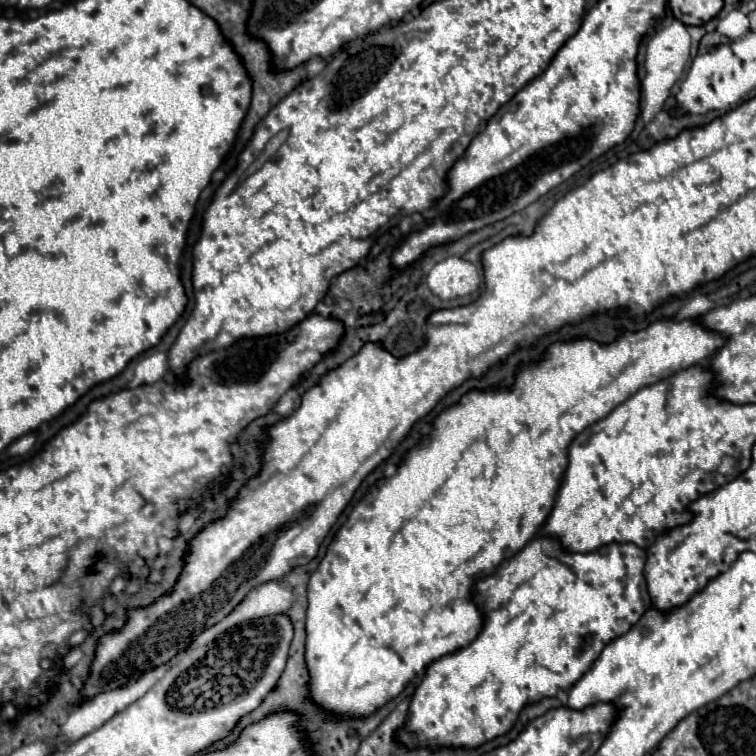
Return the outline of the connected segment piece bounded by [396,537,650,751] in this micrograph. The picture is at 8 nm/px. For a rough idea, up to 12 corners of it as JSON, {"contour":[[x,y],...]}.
{"contour":[[532,539],[396,741],[476,749],[650,605],[644,549]]}

